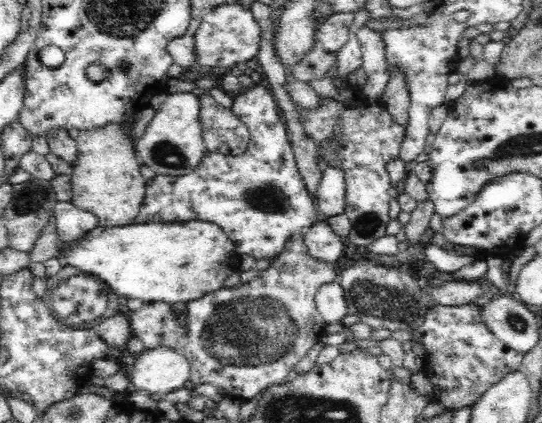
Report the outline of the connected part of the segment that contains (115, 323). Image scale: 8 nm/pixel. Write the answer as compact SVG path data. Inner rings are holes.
M125 309L114 313L93 328L111 349L117 348L123 354L126 353L126 345L133 335L128 312Z

